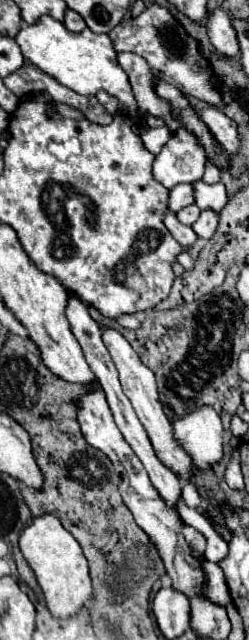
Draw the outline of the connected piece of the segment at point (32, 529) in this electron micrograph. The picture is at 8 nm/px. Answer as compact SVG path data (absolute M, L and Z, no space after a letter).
M53 515L35 517L19 535L19 549L33 569L37 583L45 595L47 609L53 617L73 617L93 597L87 559L75 537Z

